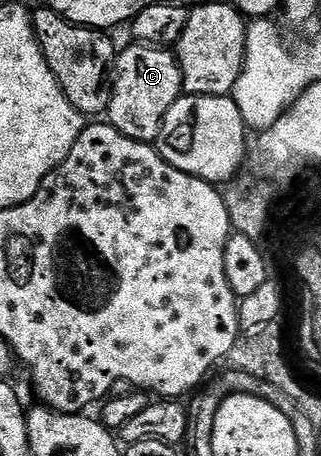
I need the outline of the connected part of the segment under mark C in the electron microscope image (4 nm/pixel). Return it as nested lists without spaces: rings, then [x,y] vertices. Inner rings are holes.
[[[129,44],[126,50],[122,49],[117,55],[117,62],[113,65],[113,91],[111,104],[107,111],[108,125],[113,126],[123,136],[131,136],[131,140],[156,143],[163,120],[167,112],[182,97],[181,69],[177,64],[176,53],[172,49],[144,44]]]

